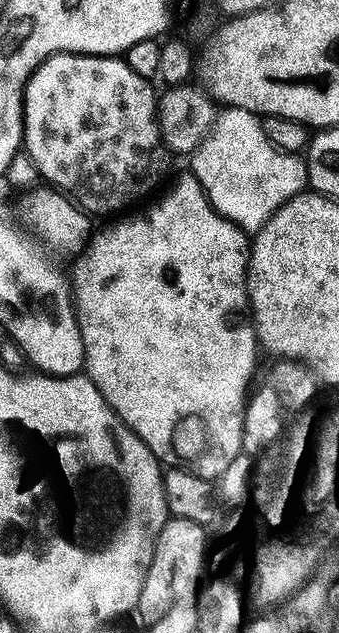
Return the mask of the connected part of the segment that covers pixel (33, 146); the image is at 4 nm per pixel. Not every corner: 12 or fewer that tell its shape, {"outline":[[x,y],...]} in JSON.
{"outline":[[54,53],[22,148],[110,218],[163,181],[157,90],[122,56]]}

